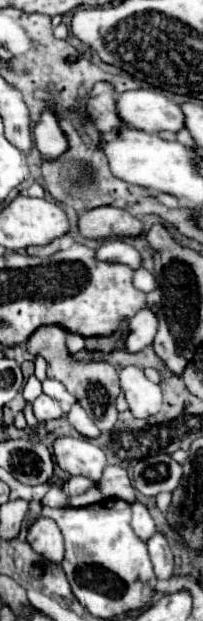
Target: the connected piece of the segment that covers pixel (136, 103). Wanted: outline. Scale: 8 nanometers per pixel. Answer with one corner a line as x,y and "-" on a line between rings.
148,89
124,91
116,95
116,113
134,129
144,129
148,133
158,131
180,131
184,129
184,113
174,99

